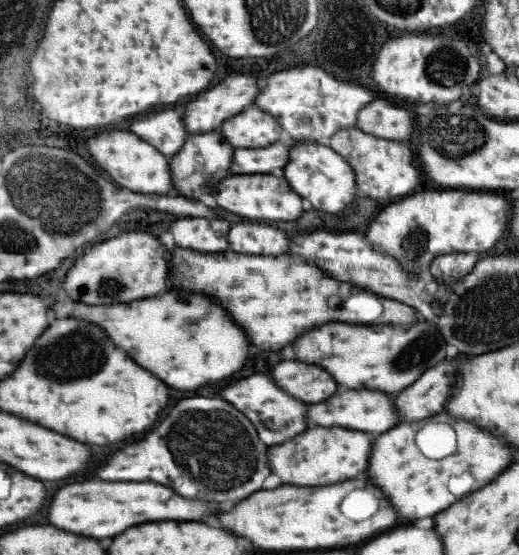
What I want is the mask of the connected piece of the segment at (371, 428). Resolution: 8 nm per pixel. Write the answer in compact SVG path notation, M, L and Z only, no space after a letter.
M360 389L360 391L336 391L336 395L328 397L326 401L315 404L307 404L307 413L305 419L310 423L310 427L336 427L356 429L364 431L372 438L377 434L384 433L398 423L397 413L393 407L394 394L384 393L383 391L370 391L369 389Z

